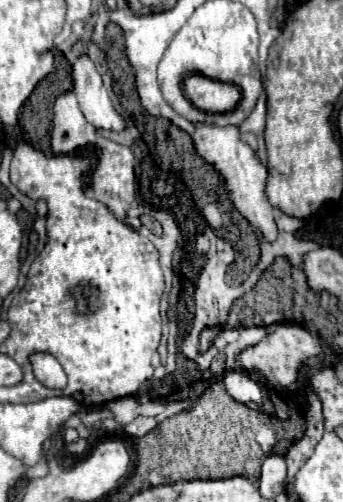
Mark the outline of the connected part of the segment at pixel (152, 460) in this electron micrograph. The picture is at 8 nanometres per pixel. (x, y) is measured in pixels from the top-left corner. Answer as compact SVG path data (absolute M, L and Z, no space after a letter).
M214 381L192 409L166 419L152 433L136 441L138 471L144 477L152 471L162 473L166 483L226 479L236 475L258 479L264 457L272 453L269 451L278 441L277 433L284 433L282 421L262 411L248 409L228 395L222 381Z

